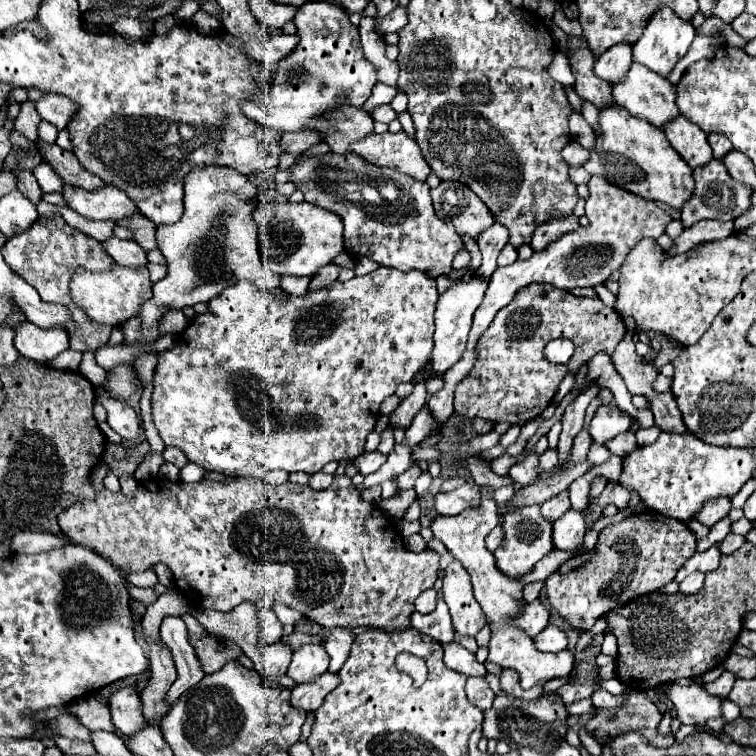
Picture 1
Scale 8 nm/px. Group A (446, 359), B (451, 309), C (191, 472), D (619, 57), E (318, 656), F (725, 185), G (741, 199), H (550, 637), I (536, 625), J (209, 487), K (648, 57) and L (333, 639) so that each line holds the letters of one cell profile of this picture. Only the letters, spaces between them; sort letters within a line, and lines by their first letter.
A B
C
D
E
F G
H
I
J
K
L

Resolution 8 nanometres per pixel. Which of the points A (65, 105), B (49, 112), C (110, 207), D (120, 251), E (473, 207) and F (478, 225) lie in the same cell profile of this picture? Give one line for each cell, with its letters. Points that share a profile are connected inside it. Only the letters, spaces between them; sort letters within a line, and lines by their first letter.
A B
C
D
E F

